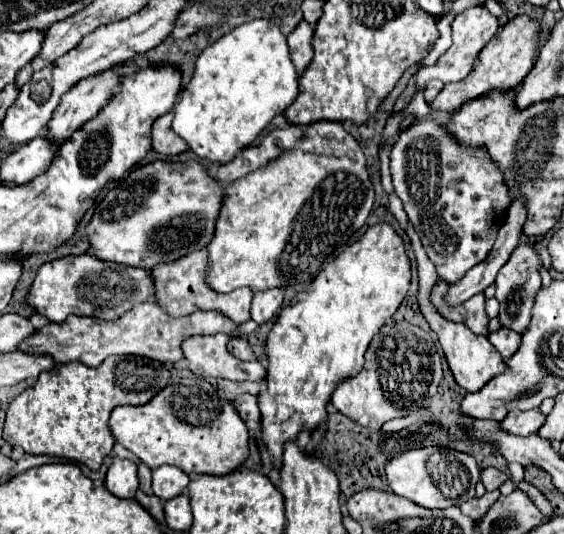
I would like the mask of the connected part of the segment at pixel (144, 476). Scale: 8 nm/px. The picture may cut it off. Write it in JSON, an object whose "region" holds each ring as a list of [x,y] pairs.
{"region":[[[136,462],[136,464],[138,464],[140,490],[142,490],[142,492],[146,492],[146,494],[152,494],[152,488],[150,488],[150,474],[152,474],[152,470],[150,470],[146,464],[142,464],[142,462]]]}

